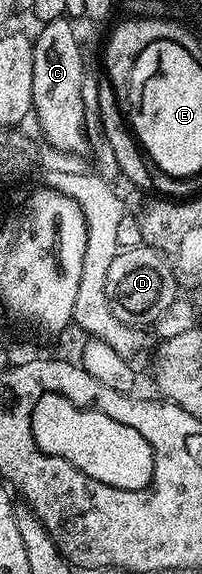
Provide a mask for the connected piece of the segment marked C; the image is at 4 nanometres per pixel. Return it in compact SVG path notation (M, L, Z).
M67 16L53 21L45 21L39 26L40 34L35 34L32 43L34 55L34 95L32 107L37 115L37 122L41 124L43 140L49 146L61 149L62 152L87 154L88 149L88 117L89 110L84 107L82 99L82 79L84 78L84 62L86 55L80 51L80 41L76 38L77 27Z

